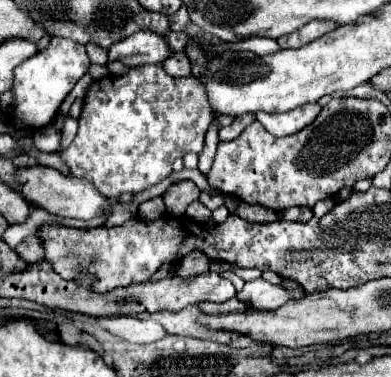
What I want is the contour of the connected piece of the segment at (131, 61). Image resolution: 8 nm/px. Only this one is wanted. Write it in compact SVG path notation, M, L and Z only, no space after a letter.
M138 32L114 44L108 50L108 60L120 60L126 66L142 66L142 64L158 64L172 56L172 50L166 42L164 34L158 32Z

